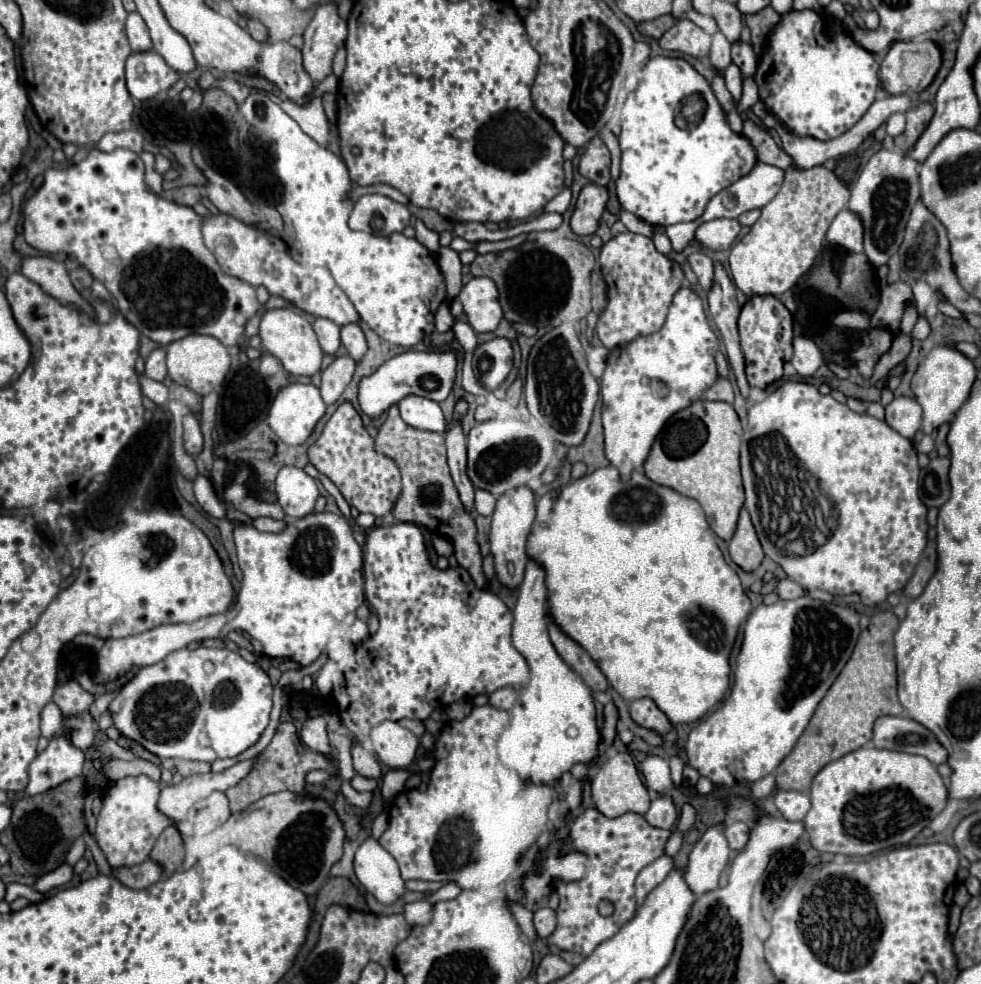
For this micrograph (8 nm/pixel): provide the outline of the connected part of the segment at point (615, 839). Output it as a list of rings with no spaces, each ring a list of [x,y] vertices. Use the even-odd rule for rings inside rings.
[[[588,807],[582,809],[568,833],[568,841],[562,845],[562,853],[584,853],[588,857],[588,871],[580,881],[556,881],[554,889],[560,897],[560,905],[556,909],[556,931],[546,939],[548,945],[556,945],[564,951],[574,951],[580,955],[592,953],[600,941],[618,933],[624,921],[632,919],[636,913],[636,897],[634,897],[634,881],[640,869],[656,861],[664,855],[666,841],[670,831],[666,829],[652,829],[642,815],[624,813],[616,819],[604,817],[598,809]],[[608,899],[614,903],[614,913],[610,917],[602,917],[598,913],[598,903]]]

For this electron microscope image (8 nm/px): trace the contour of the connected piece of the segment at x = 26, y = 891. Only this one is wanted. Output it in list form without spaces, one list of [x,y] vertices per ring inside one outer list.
[[[10,883],[8,887],[6,887],[6,903],[12,903],[14,899],[18,899],[18,897],[26,897],[28,901],[42,901],[44,899],[44,895],[42,893],[38,893],[38,891],[34,891],[32,887],[26,887],[26,885],[20,885],[20,883]]]

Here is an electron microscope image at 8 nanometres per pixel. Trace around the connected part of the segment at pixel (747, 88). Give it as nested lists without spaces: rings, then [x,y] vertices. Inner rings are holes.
[[[748,77],[748,79],[744,79],[744,91],[742,91],[742,99],[738,101],[738,105],[736,105],[736,109],[738,109],[738,113],[744,113],[744,111],[748,111],[754,103],[758,101],[758,87],[756,87],[756,83],[754,83],[754,79],[752,77]]]

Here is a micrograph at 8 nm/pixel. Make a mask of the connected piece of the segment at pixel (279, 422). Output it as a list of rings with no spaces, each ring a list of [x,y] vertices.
[[[292,383],[278,391],[270,405],[268,425],[288,445],[300,445],[308,439],[318,419],[326,413],[326,403],[316,385]]]

